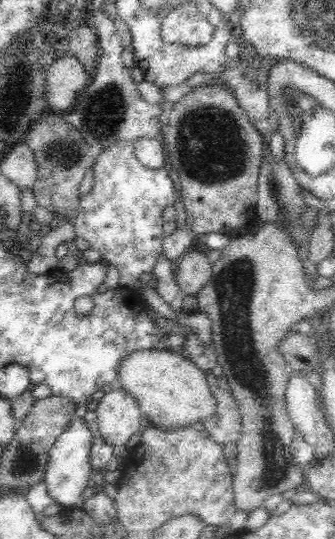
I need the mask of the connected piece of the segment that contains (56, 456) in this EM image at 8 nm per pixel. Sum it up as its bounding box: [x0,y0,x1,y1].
[44,418,92,510]

